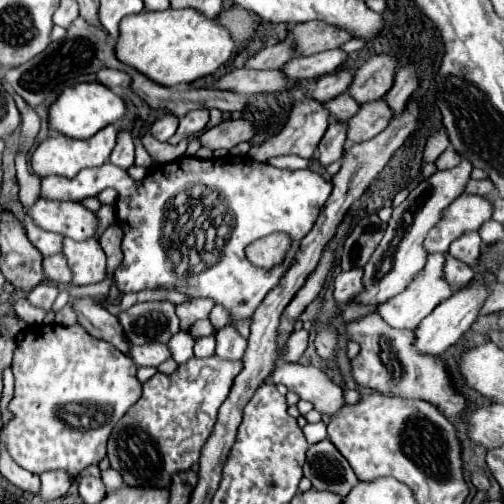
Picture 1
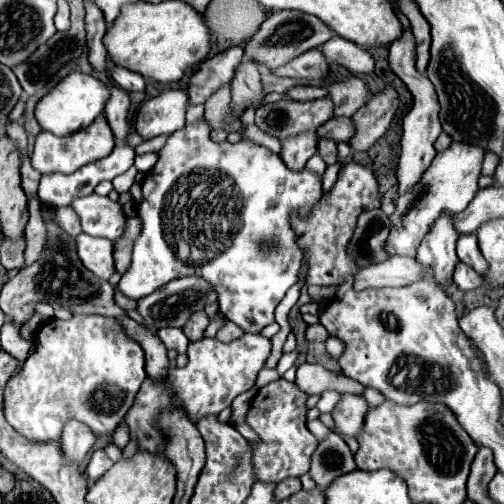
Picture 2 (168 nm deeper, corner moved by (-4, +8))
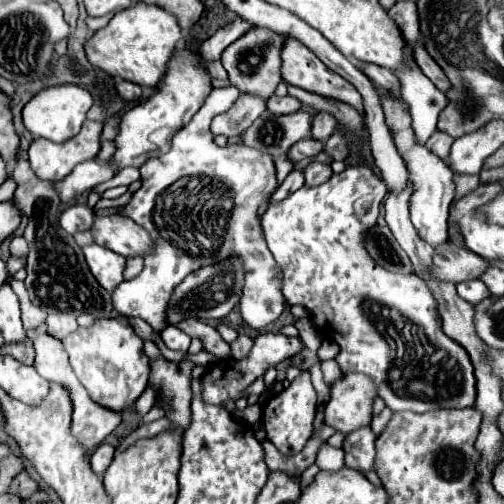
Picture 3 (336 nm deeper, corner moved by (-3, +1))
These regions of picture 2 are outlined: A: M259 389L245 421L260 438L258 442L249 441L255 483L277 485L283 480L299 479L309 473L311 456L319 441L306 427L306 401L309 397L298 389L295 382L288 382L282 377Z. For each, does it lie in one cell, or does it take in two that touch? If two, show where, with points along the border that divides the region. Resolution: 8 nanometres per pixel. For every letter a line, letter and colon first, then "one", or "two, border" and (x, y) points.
A: one

